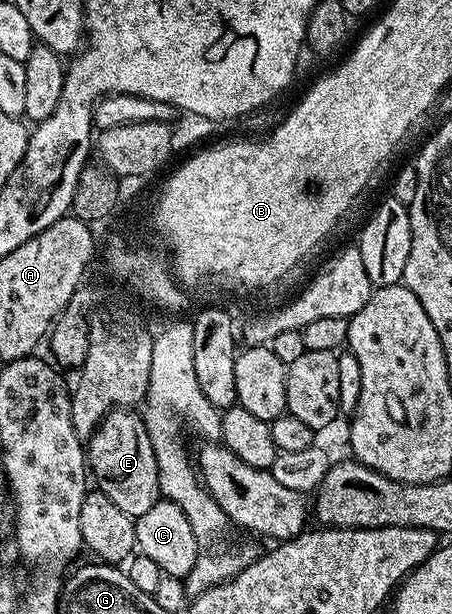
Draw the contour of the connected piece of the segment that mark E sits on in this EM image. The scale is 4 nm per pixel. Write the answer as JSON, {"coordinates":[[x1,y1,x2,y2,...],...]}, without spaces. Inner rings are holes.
{"coordinates":[[134,408,115,409,97,426,85,445,90,476,98,492,109,495,125,515,133,519,145,515,153,503,161,500,159,467,146,420]]}

